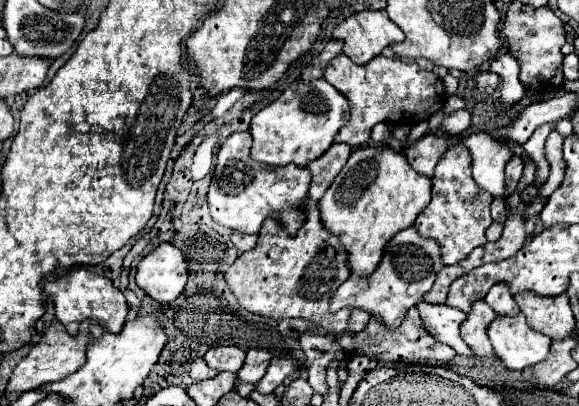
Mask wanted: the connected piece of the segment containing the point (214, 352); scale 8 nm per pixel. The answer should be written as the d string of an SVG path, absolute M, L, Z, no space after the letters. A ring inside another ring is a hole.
M217 346L205 354L205 362L219 372L237 372L243 366L243 360L245 350L239 346Z

